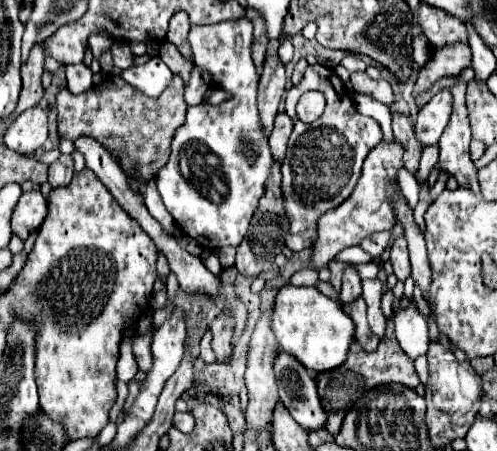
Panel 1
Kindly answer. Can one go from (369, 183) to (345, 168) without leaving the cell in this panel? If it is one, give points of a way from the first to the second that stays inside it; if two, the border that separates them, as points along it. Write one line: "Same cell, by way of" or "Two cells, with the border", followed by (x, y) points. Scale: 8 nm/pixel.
Two cells, with the border (334, 208), (349, 198), (349, 195), (351, 195), (360, 179), (362, 166), (367, 155), (374, 148), (377, 148), (380, 143)

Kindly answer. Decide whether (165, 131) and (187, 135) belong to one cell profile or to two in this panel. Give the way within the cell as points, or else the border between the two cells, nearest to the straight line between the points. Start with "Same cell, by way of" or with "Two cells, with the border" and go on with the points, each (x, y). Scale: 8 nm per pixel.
Two cells, with the border (156, 179), (157, 175), (159, 174), (159, 171), (168, 163), (172, 151), (173, 139), (175, 138), (177, 129), (185, 124), (188, 106)

